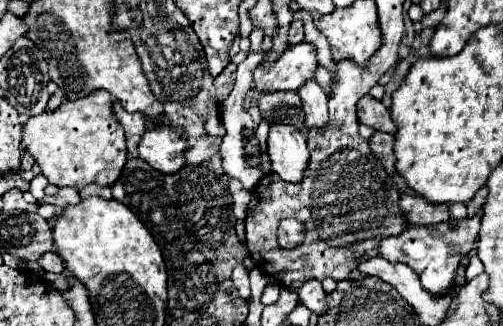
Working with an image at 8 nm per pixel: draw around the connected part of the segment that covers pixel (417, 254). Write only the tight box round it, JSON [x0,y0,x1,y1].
[378,213,480,295]

